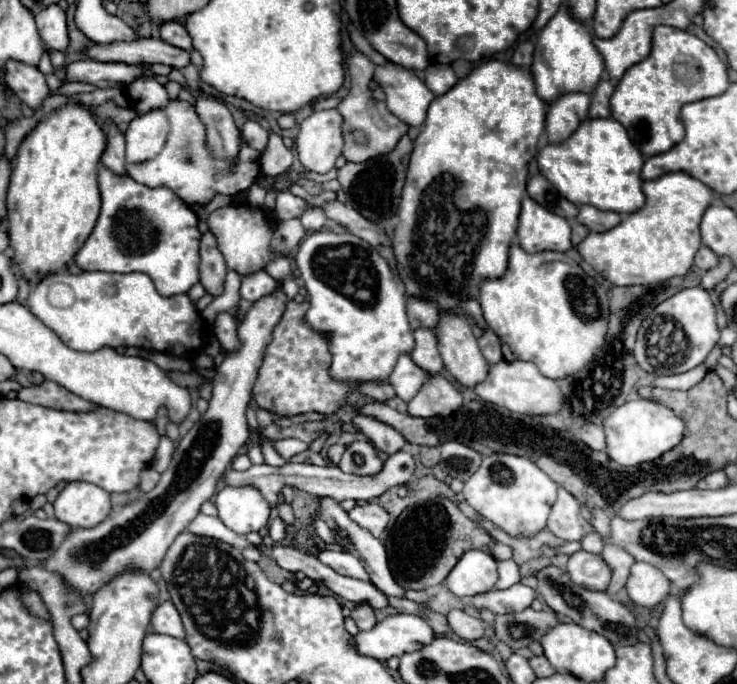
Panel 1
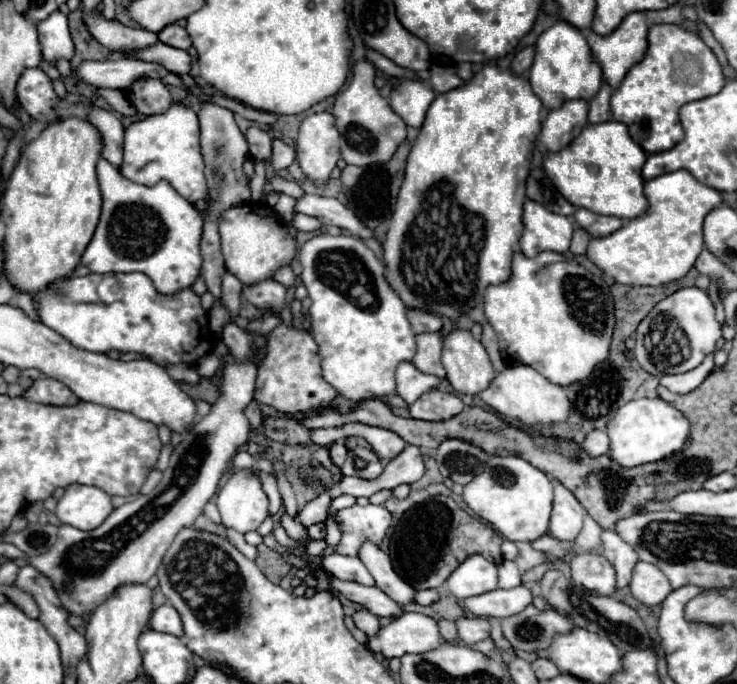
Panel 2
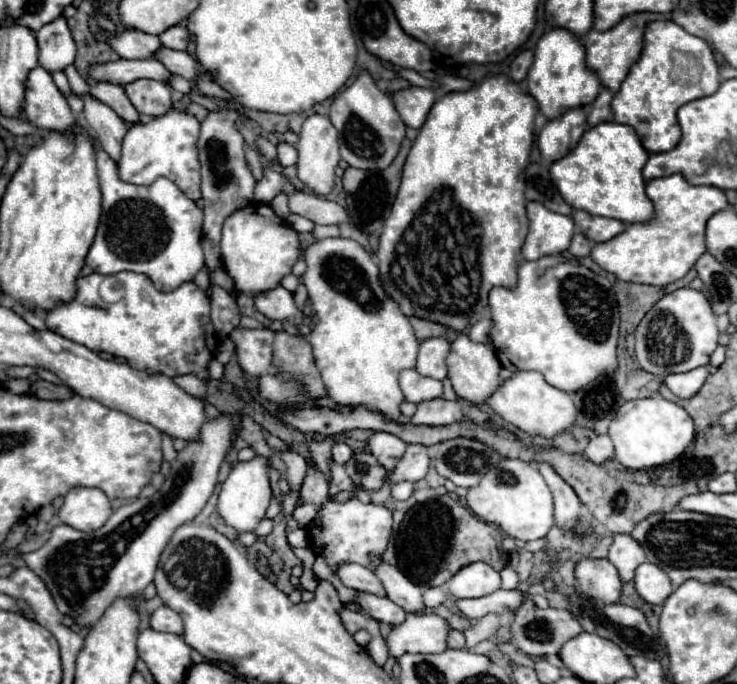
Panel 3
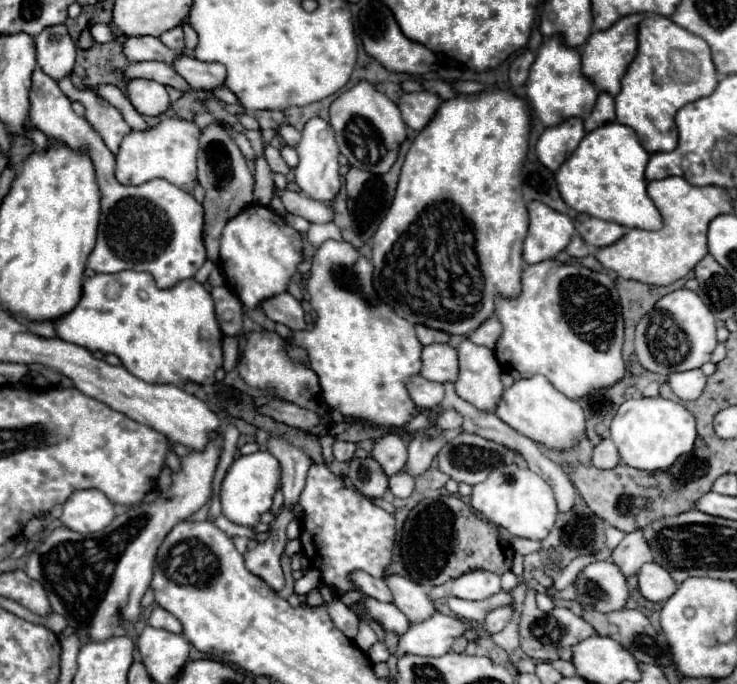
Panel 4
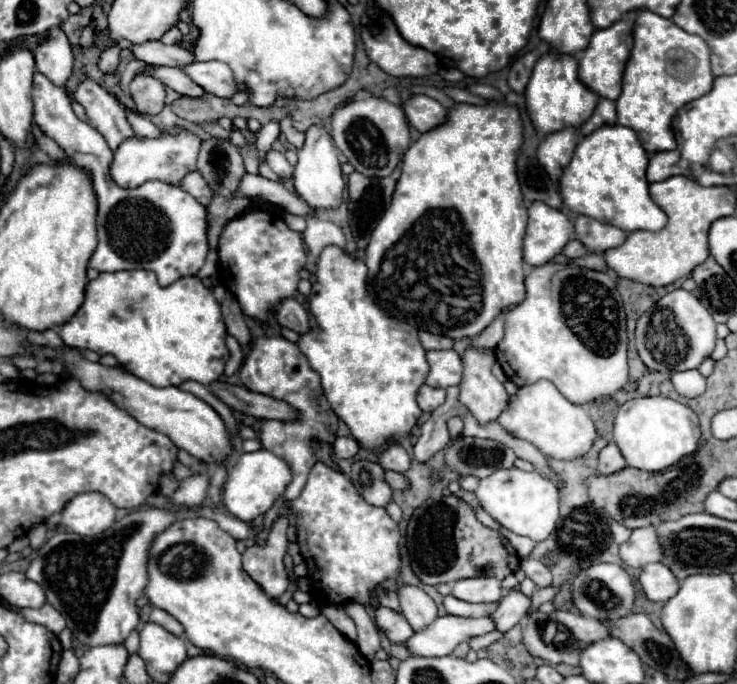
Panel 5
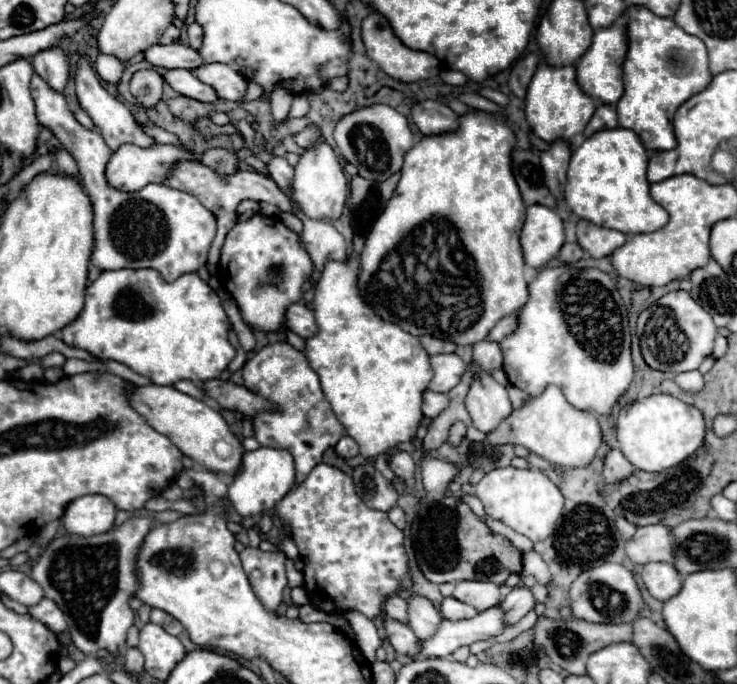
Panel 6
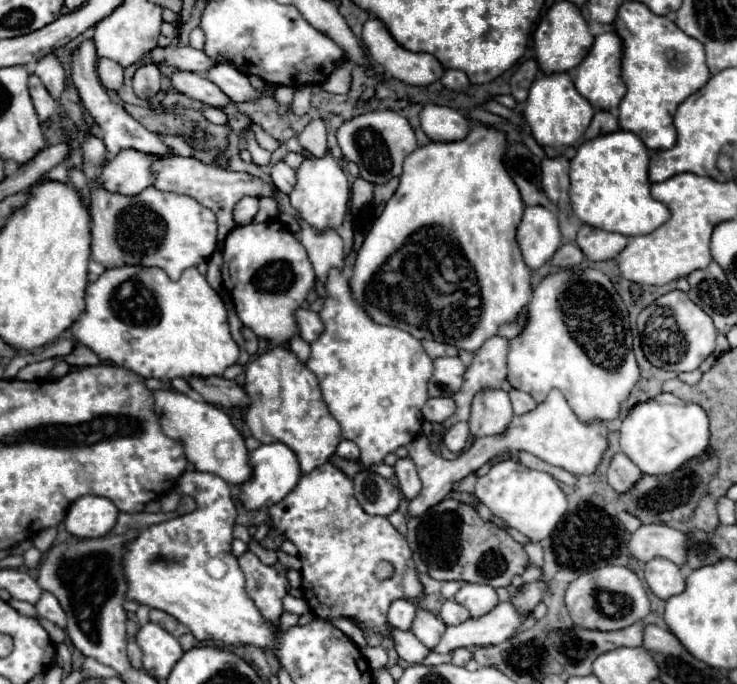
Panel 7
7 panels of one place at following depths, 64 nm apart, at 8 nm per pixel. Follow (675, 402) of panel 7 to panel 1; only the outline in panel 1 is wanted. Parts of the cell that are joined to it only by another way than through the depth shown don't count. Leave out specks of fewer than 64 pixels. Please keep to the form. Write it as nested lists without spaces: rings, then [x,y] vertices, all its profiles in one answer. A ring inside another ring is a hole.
[[[632,400],[616,408],[606,420],[604,420],[604,432],[608,442],[608,456],[622,464],[622,466],[638,466],[642,462],[650,462],[654,458],[660,458],[678,442],[682,442],[686,424],[682,418],[678,418],[668,406],[662,406],[654,400]]]

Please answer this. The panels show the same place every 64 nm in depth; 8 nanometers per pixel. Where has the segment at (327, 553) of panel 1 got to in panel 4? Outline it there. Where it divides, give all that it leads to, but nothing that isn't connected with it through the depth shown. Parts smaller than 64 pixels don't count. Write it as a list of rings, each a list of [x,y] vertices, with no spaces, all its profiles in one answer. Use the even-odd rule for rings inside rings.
[[[354,572],[352,574],[352,582],[360,586],[364,596],[372,596],[372,598],[376,598],[380,602],[394,602],[392,594],[390,594],[390,588],[380,578],[372,578],[366,572]]]

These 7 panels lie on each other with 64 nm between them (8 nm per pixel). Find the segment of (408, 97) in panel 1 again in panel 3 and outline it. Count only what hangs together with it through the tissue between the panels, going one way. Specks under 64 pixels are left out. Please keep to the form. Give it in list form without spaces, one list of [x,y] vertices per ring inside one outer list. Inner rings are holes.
[[[412,86],[406,90],[398,90],[394,94],[394,104],[400,118],[408,128],[416,128],[416,130],[422,128],[422,124],[426,122],[426,114],[434,106],[434,102],[436,102],[436,94],[430,88]]]

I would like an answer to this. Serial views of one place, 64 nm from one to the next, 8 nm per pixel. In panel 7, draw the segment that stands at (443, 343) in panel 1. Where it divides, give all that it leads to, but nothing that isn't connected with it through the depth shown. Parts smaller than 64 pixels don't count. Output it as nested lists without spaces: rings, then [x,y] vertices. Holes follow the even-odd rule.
[[[504,390],[478,392],[470,412],[470,434],[478,440],[484,436],[504,434],[514,418],[510,398]]]

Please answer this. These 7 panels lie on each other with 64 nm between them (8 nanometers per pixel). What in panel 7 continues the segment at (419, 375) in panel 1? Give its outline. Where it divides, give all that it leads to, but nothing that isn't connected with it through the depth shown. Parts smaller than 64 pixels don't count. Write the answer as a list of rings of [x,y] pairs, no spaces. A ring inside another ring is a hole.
[[[428,398],[426,406],[424,406],[424,418],[428,422],[446,422],[452,414],[454,414],[456,406],[454,406],[454,400],[452,398]]]

